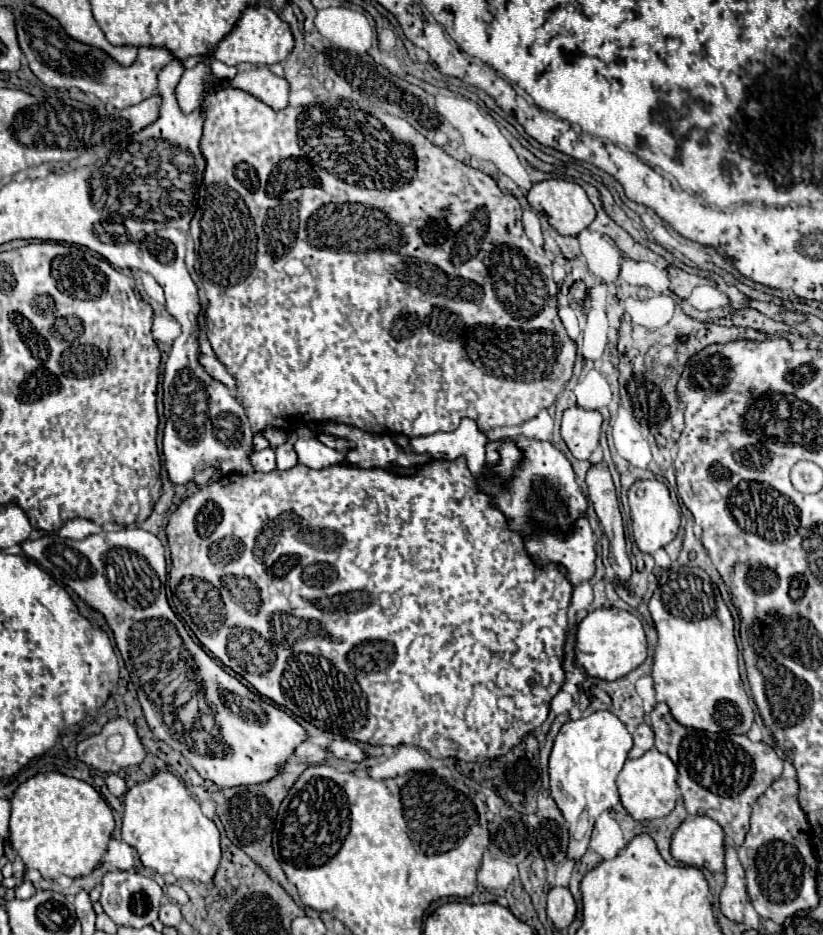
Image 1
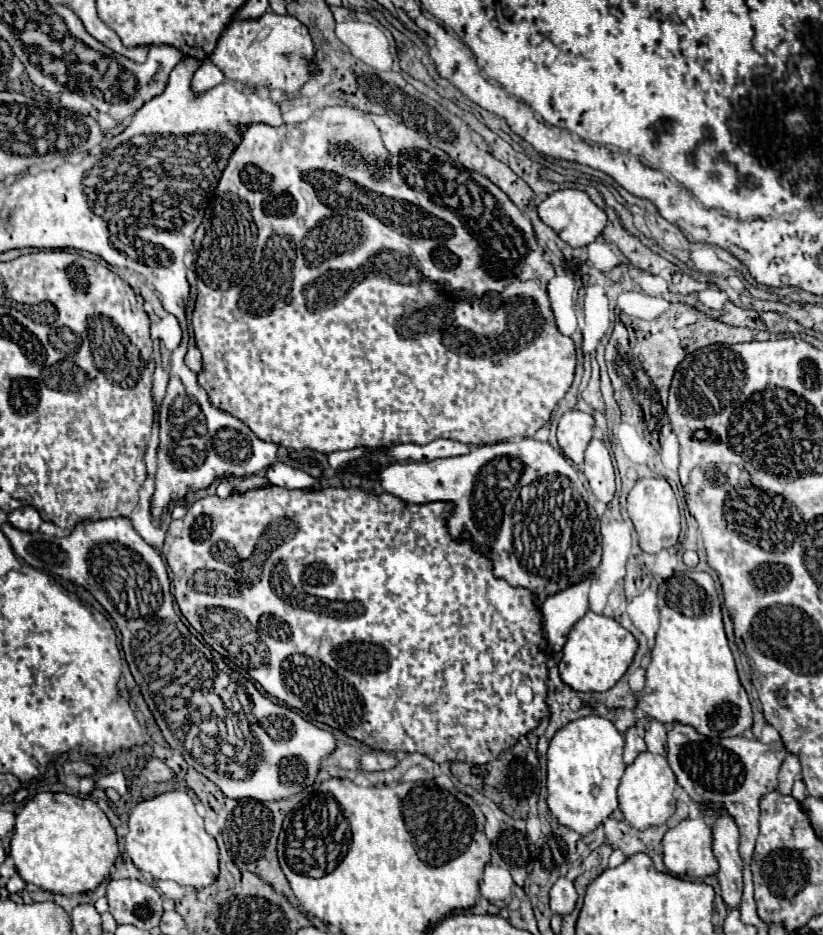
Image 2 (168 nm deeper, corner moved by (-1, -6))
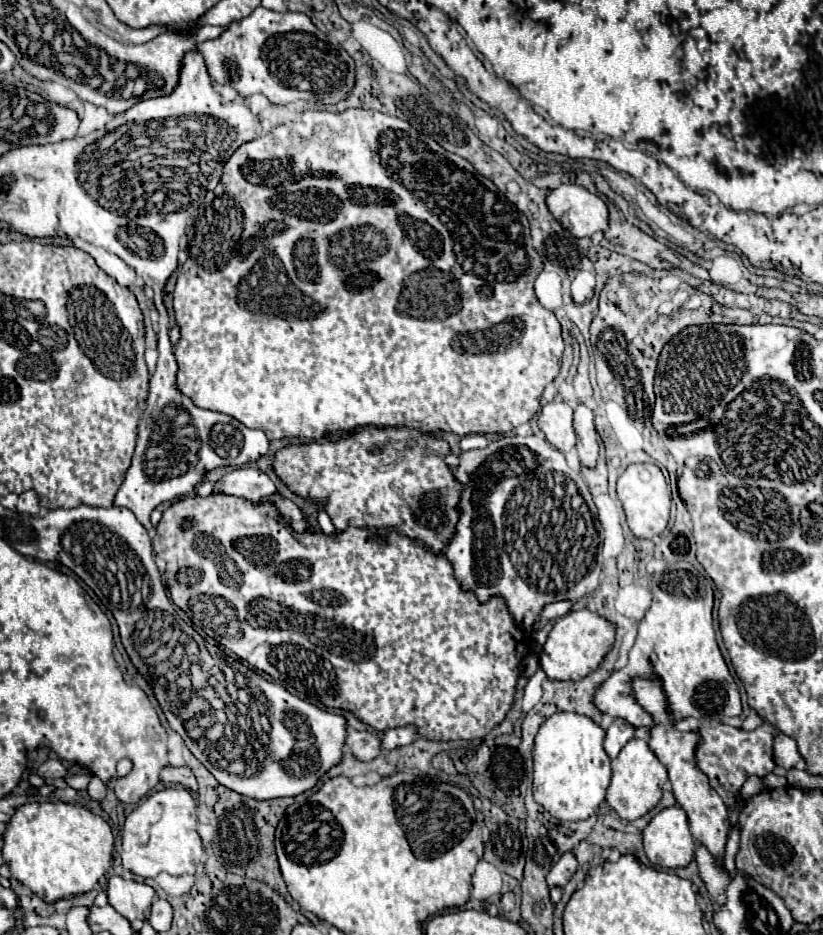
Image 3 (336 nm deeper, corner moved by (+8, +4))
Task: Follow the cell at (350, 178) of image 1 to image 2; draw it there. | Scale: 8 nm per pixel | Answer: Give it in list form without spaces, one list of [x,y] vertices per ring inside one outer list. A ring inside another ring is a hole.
[[[350,106],[322,108],[300,124],[248,124],[240,130],[240,138],[240,146],[230,154],[218,180],[214,206],[206,220],[206,234],[196,262],[198,298],[192,326],[196,346],[204,358],[204,372],[198,374],[198,382],[208,390],[214,406],[242,420],[264,442],[290,450],[308,448],[322,454],[358,446],[380,448],[392,442],[428,444],[436,438],[478,446],[494,444],[514,436],[534,436],[550,420],[552,410],[574,380],[576,350],[572,338],[558,332],[548,300],[546,286],[554,276],[554,268],[544,260],[544,250],[540,250],[534,238],[530,220],[494,182],[450,160],[444,150],[434,148],[414,128],[390,116],[362,112]],[[404,174],[418,174],[418,188],[410,186]],[[252,224],[256,226],[256,236],[250,236]],[[526,280],[530,284],[524,284]]]

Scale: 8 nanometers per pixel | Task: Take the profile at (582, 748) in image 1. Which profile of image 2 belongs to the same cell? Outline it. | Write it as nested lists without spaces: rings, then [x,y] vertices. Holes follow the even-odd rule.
[[[600,716],[578,718],[554,734],[554,738],[550,740],[550,748],[548,748],[548,800],[546,802],[548,802],[550,812],[556,816],[560,824],[586,836],[594,832],[598,824],[602,824],[604,818],[608,818],[618,808],[616,790],[618,790],[620,778],[626,768],[622,760],[622,752],[624,752],[622,734],[616,730],[612,722]]]

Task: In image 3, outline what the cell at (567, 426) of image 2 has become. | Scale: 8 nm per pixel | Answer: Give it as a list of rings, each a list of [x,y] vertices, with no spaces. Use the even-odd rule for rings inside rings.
[[[549,402],[541,408],[539,430],[545,434],[549,444],[557,450],[567,452],[575,448],[575,430],[573,430],[573,408],[565,402]]]

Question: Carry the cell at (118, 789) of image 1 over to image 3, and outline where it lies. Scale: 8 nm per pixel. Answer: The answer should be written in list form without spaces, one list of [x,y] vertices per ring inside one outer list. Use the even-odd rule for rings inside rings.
[[[93,776],[91,782],[89,782],[87,792],[89,792],[89,796],[91,796],[93,800],[103,800],[105,794],[107,794],[107,786],[105,786],[97,776]]]

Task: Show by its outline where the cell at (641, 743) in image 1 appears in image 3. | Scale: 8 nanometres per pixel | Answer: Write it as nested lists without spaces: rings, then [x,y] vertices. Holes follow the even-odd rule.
[[[615,718],[613,724],[607,728],[607,736],[605,736],[605,752],[609,758],[615,758],[619,754],[619,750],[633,738],[635,728],[629,726],[623,718]]]

